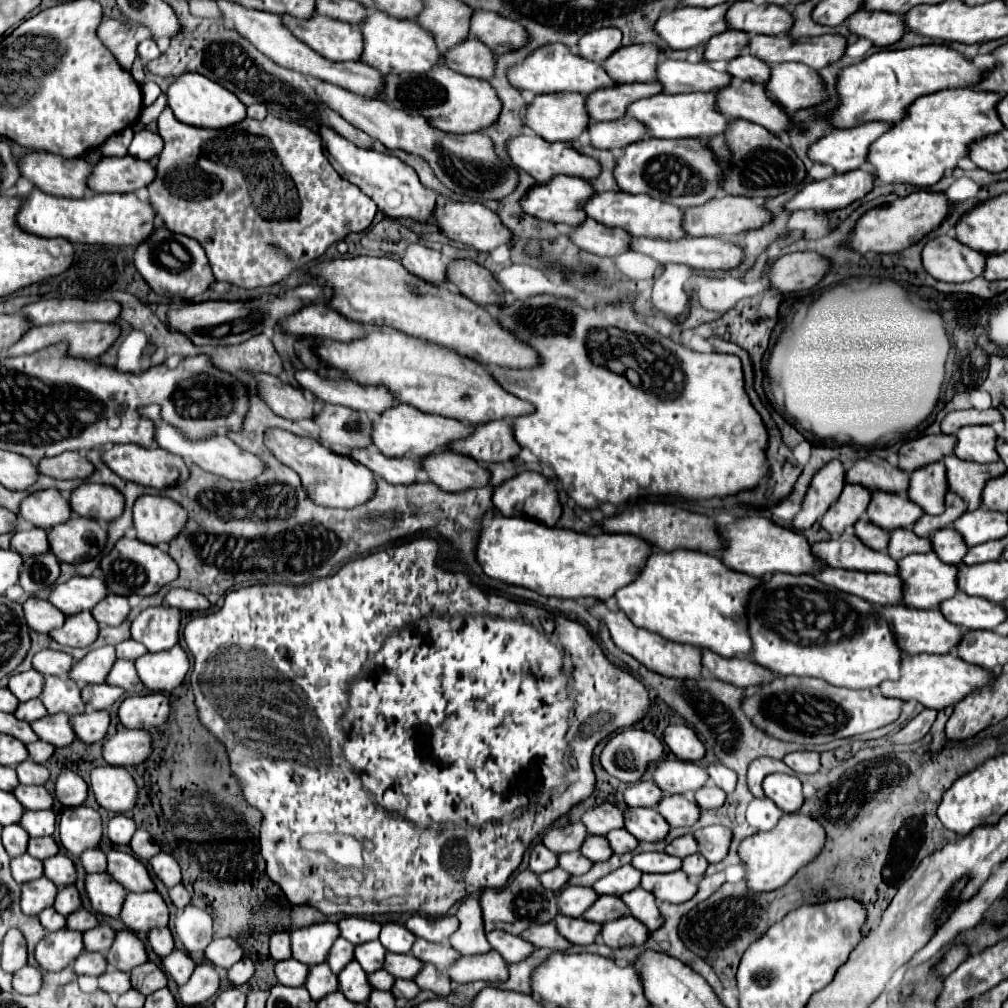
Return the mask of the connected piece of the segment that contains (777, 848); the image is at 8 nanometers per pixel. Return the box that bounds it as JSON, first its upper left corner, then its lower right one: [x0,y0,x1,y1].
[738,813,826,893]

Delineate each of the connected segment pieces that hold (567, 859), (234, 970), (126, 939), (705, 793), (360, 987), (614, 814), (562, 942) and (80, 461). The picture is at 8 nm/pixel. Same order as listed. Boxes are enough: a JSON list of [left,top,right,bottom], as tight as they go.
[[558,851,592,875],[228,957,254,985],[106,929,146,971],[694,783,726,809],[338,961,372,1003],[582,803,624,835],[520,923,570,951],[36,453,92,479]]

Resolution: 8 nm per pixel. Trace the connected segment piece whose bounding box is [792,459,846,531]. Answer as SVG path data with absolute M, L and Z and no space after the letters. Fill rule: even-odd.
M830 461L826 463L810 481L802 509L796 513L792 519L792 527L798 531L810 529L824 513L826 509L840 497L842 487L844 487L844 465L840 461Z

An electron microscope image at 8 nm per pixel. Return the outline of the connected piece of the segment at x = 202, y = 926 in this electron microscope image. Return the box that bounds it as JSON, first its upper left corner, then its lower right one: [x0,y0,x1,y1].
[174,905,212,953]

